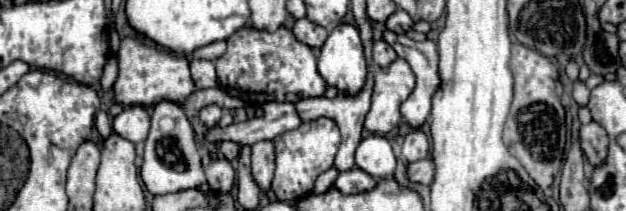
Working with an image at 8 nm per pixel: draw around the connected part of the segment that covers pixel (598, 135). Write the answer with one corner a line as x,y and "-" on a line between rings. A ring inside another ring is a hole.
590,121
588,125
580,127
580,147
586,153
588,161
596,167
608,155
608,135
602,125

